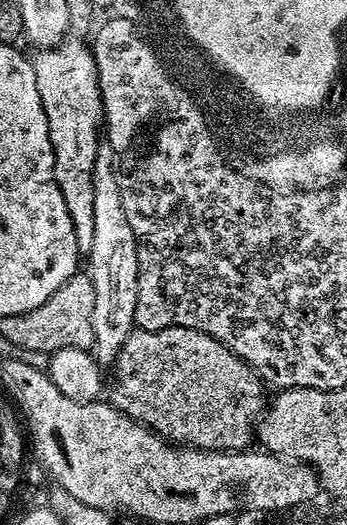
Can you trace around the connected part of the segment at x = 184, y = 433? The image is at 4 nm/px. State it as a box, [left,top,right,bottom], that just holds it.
[109,326,267,452]

